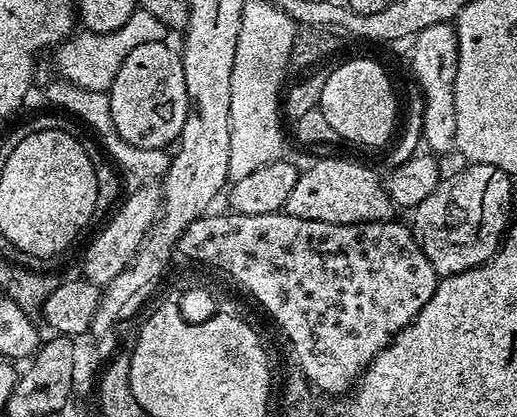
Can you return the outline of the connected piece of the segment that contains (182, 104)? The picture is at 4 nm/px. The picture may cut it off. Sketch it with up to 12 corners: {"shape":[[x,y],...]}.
{"shape":[[137,46],[109,89],[136,150],[174,145],[189,105],[180,53]]}

